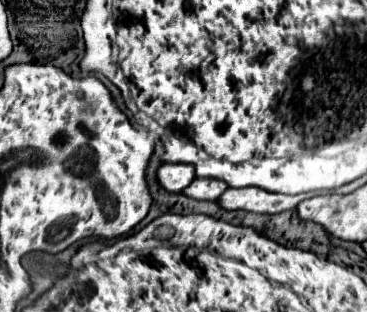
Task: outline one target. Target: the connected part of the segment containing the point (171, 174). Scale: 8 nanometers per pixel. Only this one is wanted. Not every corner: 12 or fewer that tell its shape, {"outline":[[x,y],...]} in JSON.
{"outline":[[162,164],[156,178],[166,192],[194,180],[188,164]]}

